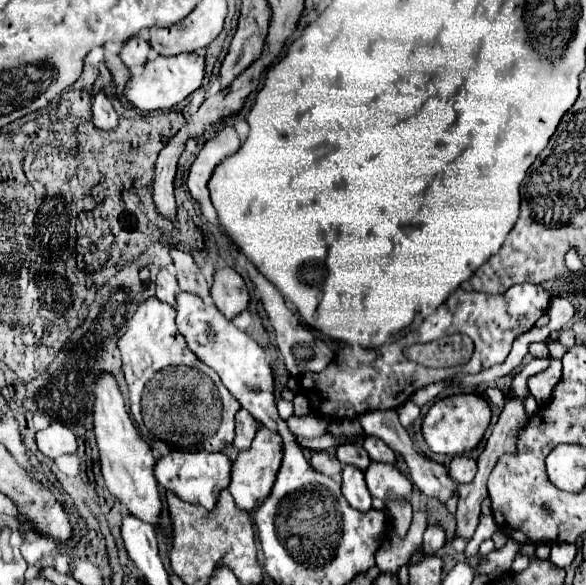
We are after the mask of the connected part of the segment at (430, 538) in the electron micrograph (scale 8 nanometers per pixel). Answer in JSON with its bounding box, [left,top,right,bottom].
[423,526,445,558]

